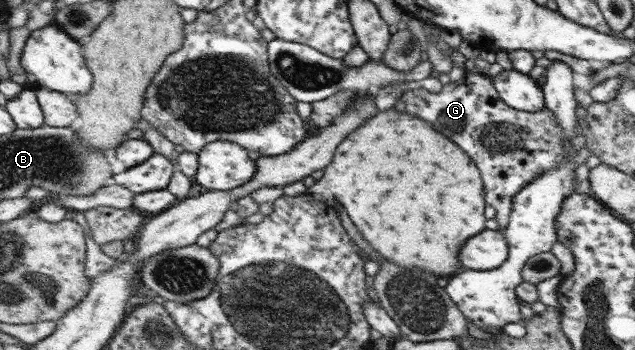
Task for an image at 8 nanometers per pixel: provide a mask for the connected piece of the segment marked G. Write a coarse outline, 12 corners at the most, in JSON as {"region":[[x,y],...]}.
{"region":[[476,71],[394,108],[480,172],[499,231],[513,196],[568,156],[544,106],[508,107]]}

